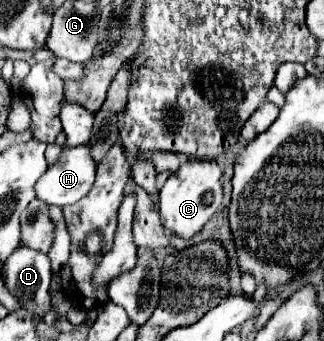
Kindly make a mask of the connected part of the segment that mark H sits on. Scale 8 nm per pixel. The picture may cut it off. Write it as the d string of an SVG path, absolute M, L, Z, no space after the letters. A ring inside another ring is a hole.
M90 144L64 148L60 158L36 182L38 200L64 208L86 196L96 176L96 164L90 152Z

